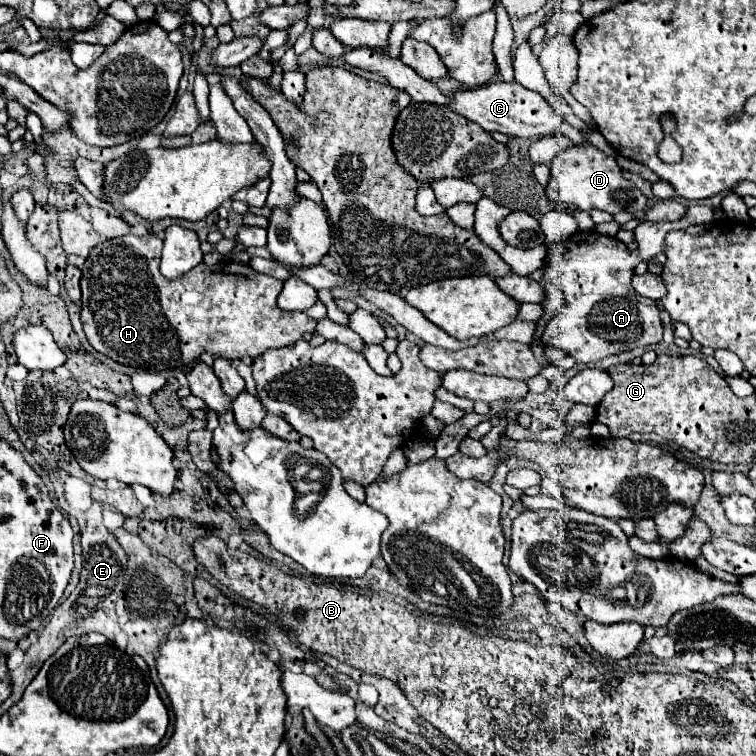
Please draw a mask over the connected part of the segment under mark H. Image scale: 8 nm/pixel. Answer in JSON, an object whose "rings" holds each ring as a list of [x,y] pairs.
{"rings":[[[126,234],[126,236],[118,236],[118,238],[112,238],[112,240],[106,240],[104,244],[96,246],[92,250],[92,254],[86,258],[84,266],[82,266],[82,280],[80,280],[80,286],[82,286],[82,310],[80,310],[80,320],[82,320],[82,328],[84,328],[84,334],[86,338],[90,340],[90,344],[106,354],[108,358],[120,362],[120,364],[126,364],[126,366],[132,366],[132,368],[144,368],[144,370],[166,370],[166,368],[182,368],[182,370],[188,370],[194,366],[194,362],[200,358],[202,352],[210,352],[212,356],[224,356],[224,358],[230,358],[230,360],[240,360],[244,356],[250,356],[250,358],[256,358],[260,356],[262,352],[270,350],[270,348],[282,348],[282,346],[290,346],[294,342],[298,342],[300,338],[304,338],[306,334],[312,334],[316,330],[316,320],[314,318],[308,318],[304,312],[284,312],[278,308],[276,304],[276,298],[282,290],[282,280],[278,278],[272,278],[272,276],[266,276],[266,274],[258,274],[254,272],[248,264],[246,264],[246,274],[232,274],[232,272],[226,272],[224,268],[228,266],[226,264],[218,264],[218,266],[206,266],[204,262],[200,262],[200,266],[194,266],[188,274],[184,274],[184,278],[176,278],[176,280],[168,280],[160,274],[160,254],[162,254],[162,238],[158,238],[156,234],[144,234],[144,236],[134,236],[134,234]]]}

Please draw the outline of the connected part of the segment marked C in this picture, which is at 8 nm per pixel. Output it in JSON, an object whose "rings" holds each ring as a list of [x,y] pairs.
{"rings":[[[490,82],[478,88],[466,88],[466,90],[454,90],[450,98],[450,108],[464,118],[476,122],[486,132],[502,132],[508,136],[520,136],[538,140],[542,136],[550,136],[558,132],[560,114],[538,94],[532,92],[518,82]]]}

